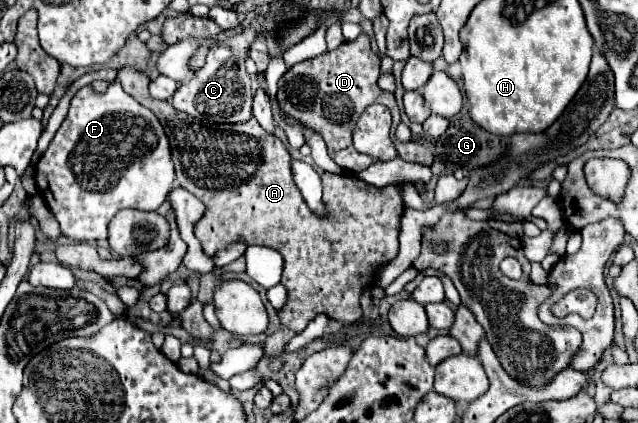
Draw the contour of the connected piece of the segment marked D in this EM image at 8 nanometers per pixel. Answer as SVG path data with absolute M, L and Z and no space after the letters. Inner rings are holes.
M362 33L351 42L343 42L333 52L323 52L315 58L309 58L309 60L303 60L291 66L279 80L277 98L285 114L315 128L323 136L333 162L337 162L341 168L355 172L355 174L365 170L371 164L371 158L357 152L351 140L355 122L359 120L363 110L369 104L379 102L391 110L393 130L401 122L395 96L391 92L381 90L377 84L379 68L381 68L381 60L371 50L371 38Z

